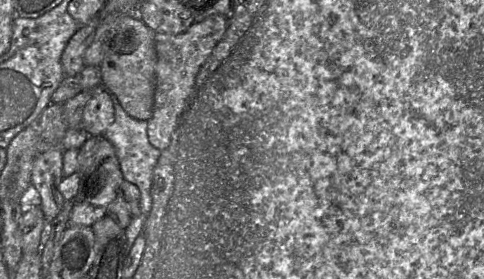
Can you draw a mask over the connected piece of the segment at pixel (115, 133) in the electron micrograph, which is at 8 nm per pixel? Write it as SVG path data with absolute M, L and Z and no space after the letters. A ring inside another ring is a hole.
M110 93L115 109L115 120L110 124L104 136L111 141L115 147L122 174L125 180L135 184L141 193L139 216L133 217L130 225L126 228L127 249L130 251L134 241L142 233L145 221L152 209L151 187L153 183L153 173L162 151L154 147L148 138L147 121L138 120L131 117L122 107L118 99Z

